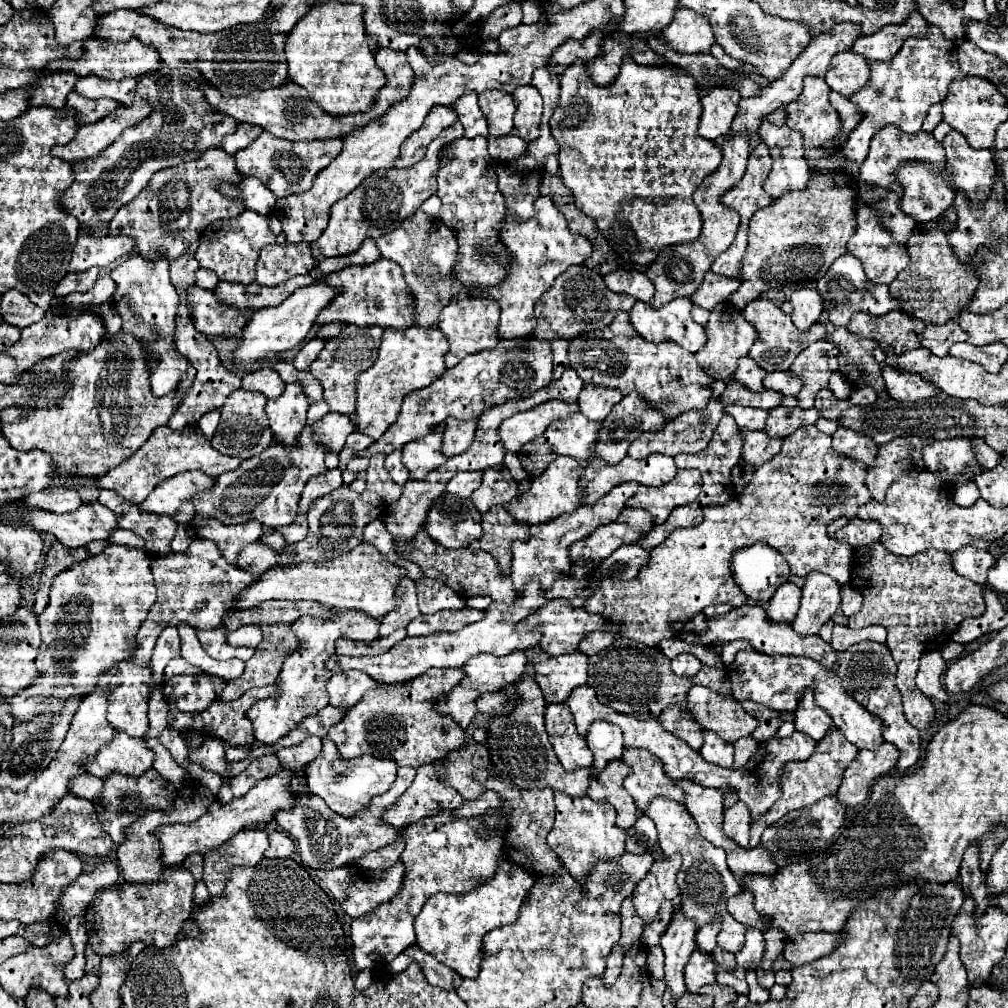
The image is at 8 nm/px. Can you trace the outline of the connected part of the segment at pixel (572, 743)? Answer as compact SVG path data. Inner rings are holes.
M564 703L546 707L546 731L554 753L566 771L592 765L592 751L586 745L586 739L576 731L572 713Z

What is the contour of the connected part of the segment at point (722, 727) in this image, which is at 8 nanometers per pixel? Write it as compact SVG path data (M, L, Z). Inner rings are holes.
M692 687L688 691L688 707L704 729L718 733L728 743L750 737L758 725L732 695L720 695L708 687Z

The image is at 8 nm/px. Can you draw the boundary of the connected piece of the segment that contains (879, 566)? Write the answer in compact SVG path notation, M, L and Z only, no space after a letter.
M882 543L866 545L868 561L862 565L862 553L854 553L850 585L858 589L864 597L864 603L858 613L848 617L850 629L862 629L866 625L882 625L888 631L888 647L898 665L896 687L902 693L904 715L918 727L926 729L934 719L932 701L918 691L914 677L918 671L920 655L928 649L940 649L948 643L950 635L966 617L980 617L986 609L982 587L956 575L950 563L950 553L944 551L922 551L912 557L892 555Z

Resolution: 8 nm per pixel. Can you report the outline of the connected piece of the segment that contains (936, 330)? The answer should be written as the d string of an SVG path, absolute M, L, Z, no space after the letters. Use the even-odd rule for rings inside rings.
M948 321L946 325L926 325L920 341L922 341L922 347L930 349L938 357L944 357L948 355L950 345L966 339L968 335L960 329L960 325L956 321Z

